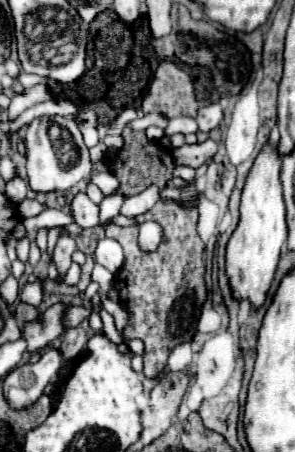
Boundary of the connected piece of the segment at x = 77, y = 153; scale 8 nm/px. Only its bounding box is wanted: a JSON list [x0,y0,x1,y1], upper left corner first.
[26,117,92,193]

